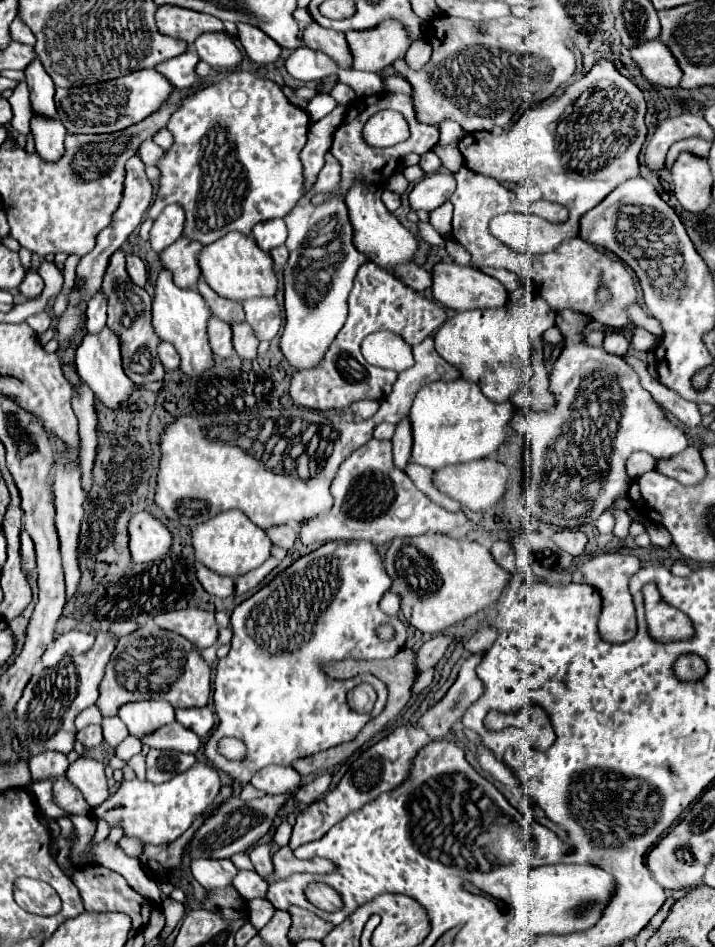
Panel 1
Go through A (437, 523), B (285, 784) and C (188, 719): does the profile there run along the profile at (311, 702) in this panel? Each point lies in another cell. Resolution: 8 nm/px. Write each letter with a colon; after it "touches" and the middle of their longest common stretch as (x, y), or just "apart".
A: touches (350, 540)
B: touches (268, 765)
C: touches (214, 723)

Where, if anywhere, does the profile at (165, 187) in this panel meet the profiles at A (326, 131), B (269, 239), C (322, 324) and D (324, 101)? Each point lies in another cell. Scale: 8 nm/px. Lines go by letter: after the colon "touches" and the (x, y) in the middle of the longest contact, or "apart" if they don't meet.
A: touches (300, 159)
B: touches (265, 221)
C: touches (294, 205)
D: touches (307, 114)

